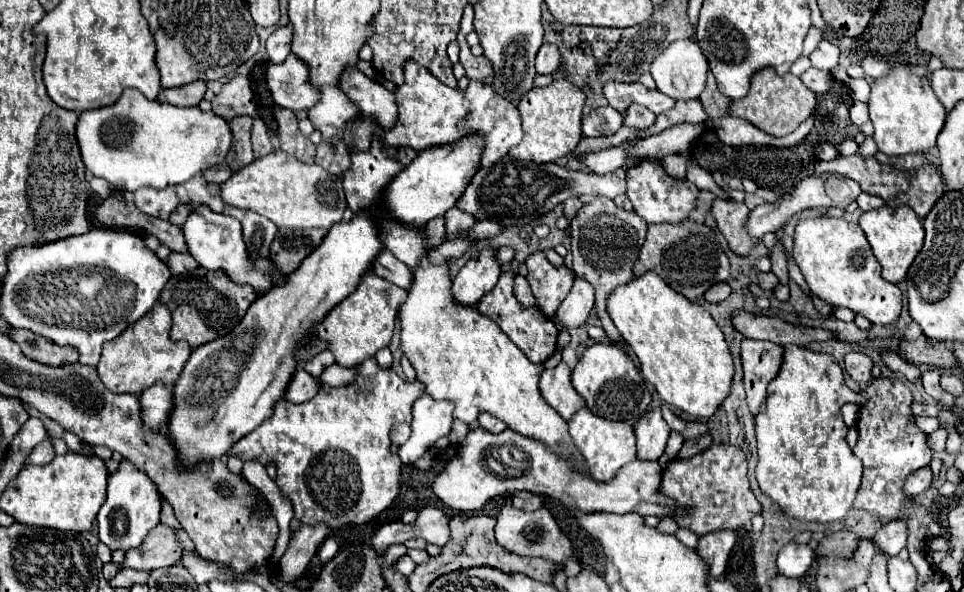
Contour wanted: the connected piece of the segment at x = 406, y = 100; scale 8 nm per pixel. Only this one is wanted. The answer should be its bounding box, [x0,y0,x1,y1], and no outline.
[385,60,521,166]

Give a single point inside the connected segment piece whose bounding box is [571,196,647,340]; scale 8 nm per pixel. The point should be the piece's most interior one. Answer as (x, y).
(605, 239)

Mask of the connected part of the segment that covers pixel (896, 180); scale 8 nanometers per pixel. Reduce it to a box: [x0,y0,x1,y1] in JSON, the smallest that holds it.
[815,152,945,220]

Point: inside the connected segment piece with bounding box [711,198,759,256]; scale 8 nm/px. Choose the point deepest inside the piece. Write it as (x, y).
(731, 216)

